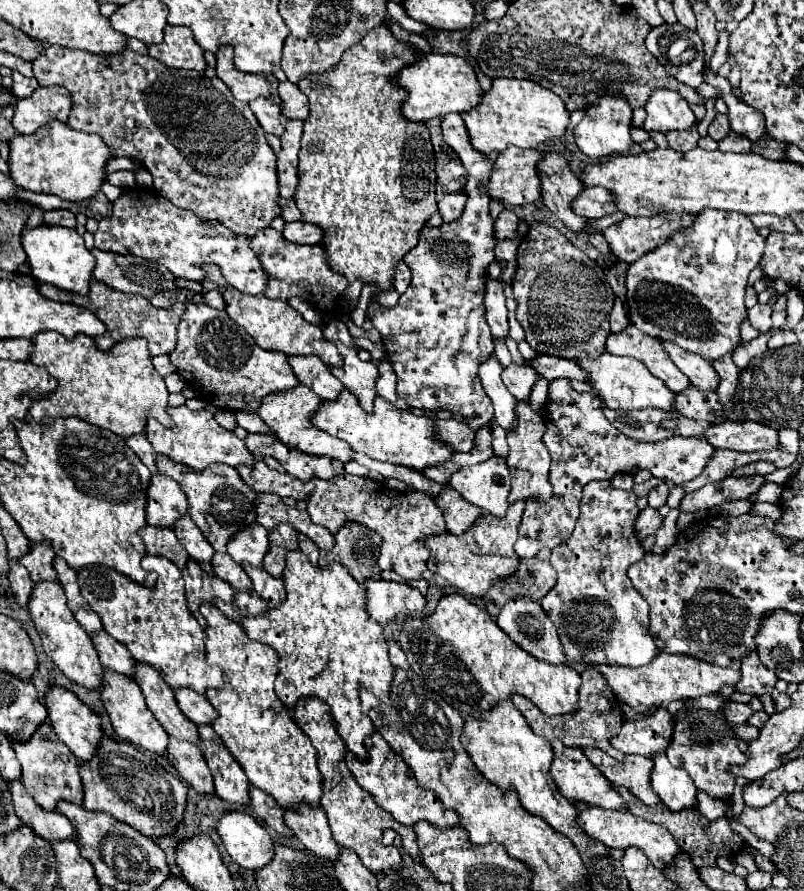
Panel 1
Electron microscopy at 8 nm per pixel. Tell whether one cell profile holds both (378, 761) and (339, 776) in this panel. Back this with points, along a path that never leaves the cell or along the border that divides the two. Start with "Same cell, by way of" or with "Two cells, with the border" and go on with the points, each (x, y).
Two cells, with the border (347, 750), (345, 762), (348, 769), (352, 772), (356, 783), (364, 791), (368, 791), (372, 795), (378, 807), (391, 813), (402, 825), (413, 826)

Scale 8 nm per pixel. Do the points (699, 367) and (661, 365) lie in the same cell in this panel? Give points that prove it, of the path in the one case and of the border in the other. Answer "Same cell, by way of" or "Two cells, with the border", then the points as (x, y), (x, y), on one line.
Two cells, with the border (661, 340), (665, 354), (668, 354), (669, 358), (676, 364), (676, 367), (688, 377), (689, 384)

